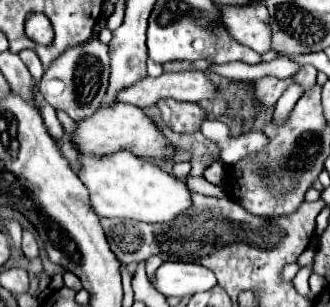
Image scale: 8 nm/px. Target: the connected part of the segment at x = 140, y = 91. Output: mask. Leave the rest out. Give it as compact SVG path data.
M183 70L183 72L163 72L157 78L145 76L135 82L135 86L127 86L117 94L117 102L127 102L139 108L153 106L161 98L175 98L185 102L199 102L203 98L213 98L217 88L209 78L199 70Z

